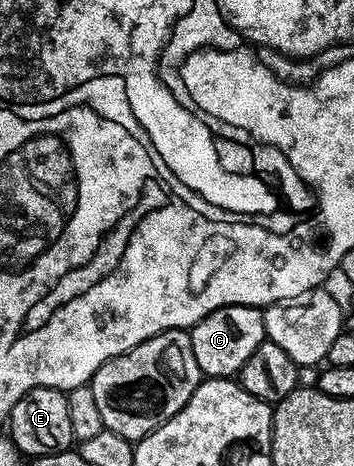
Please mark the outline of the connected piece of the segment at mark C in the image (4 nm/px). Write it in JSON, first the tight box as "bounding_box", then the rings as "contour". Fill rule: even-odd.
{"bounding_box":[188,306,267,378],"contour":[[[225,306],[213,310],[208,316],[201,318],[195,326],[189,327],[188,333],[192,340],[192,353],[196,356],[196,364],[202,369],[203,375],[211,378],[230,378],[237,375],[238,370],[260,348],[262,342],[267,341],[266,325],[262,319],[263,311],[256,306]]]}

